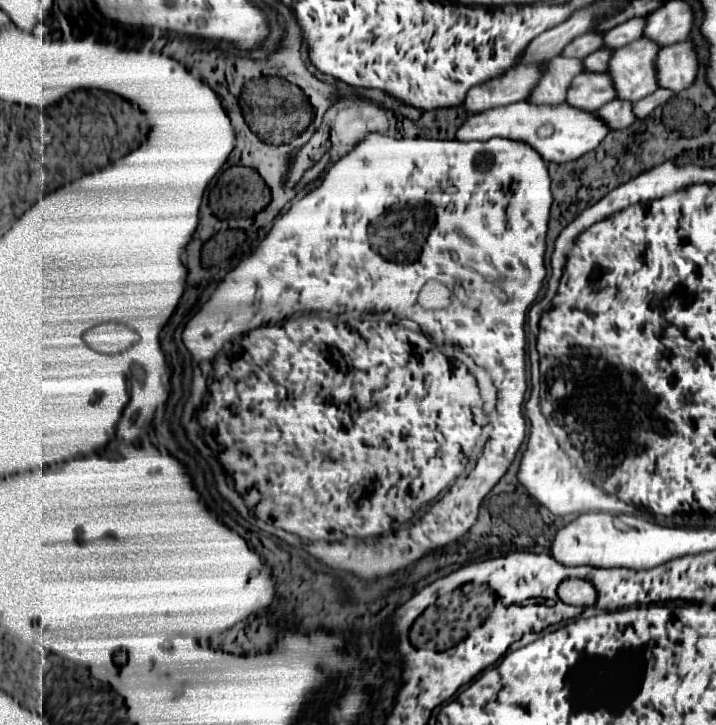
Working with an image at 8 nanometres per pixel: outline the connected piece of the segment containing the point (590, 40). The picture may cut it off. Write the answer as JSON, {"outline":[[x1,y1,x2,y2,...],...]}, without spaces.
{"outline":[[590,31,586,35,576,37,572,43,568,43,564,47,562,55,566,55,566,57,586,57,586,55,590,55,590,53,594,53,602,47,602,39,604,39,604,33]]}

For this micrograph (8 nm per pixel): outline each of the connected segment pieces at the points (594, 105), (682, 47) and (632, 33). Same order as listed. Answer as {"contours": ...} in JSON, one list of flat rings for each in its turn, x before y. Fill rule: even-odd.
{"contours":[[[586,71,582,75,574,77,574,83,570,85,566,101,574,107,596,111,604,103,614,101,618,95,614,91,614,83,608,79,608,71,596,73,596,71]],[[686,39,682,43,672,43,670,47,662,47,656,59,658,83,660,87,682,91,688,89,700,69,694,41]],[[628,19,626,23,622,23,622,25,606,31,604,45,612,47,612,49,624,47,624,45,632,43,634,39,642,37,644,35,644,27,646,27,646,19]]]}

